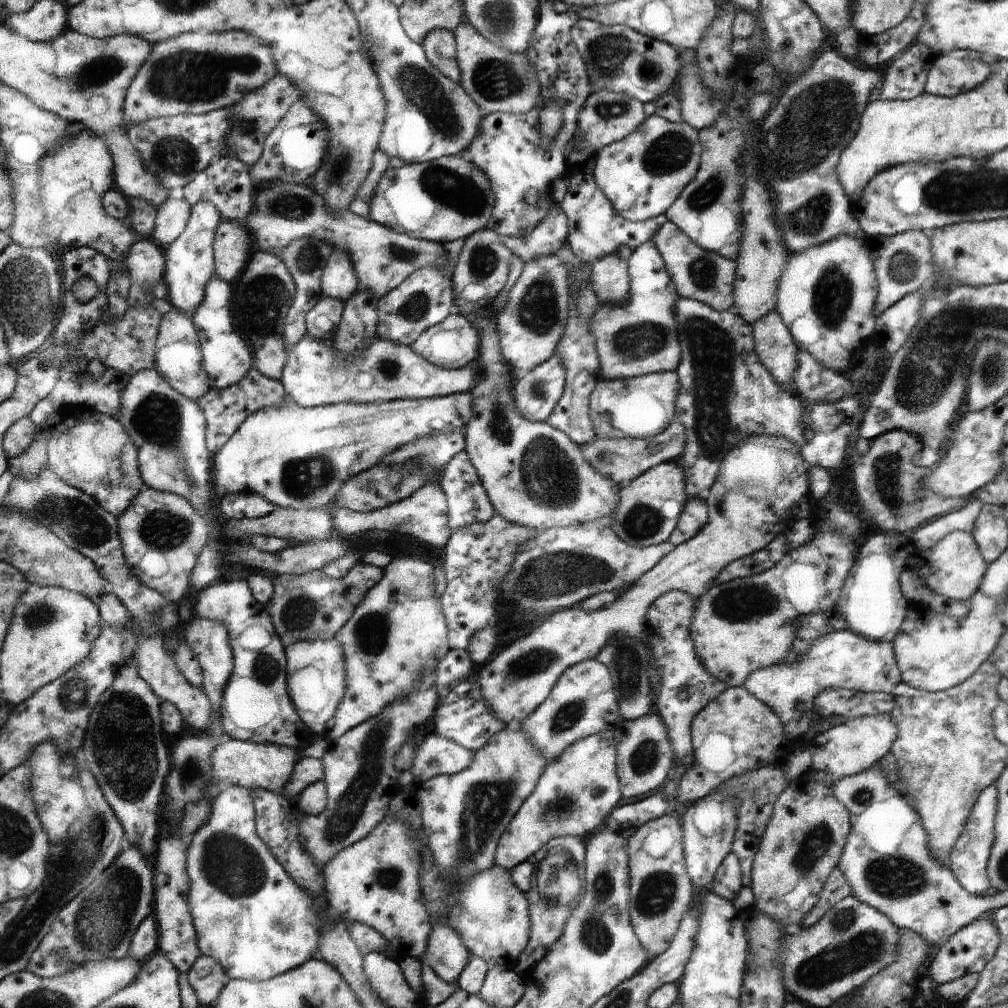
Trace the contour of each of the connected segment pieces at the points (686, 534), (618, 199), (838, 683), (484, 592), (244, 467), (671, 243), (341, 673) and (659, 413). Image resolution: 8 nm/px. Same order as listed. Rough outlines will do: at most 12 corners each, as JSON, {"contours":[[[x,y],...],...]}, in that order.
{"contours":[[[688,499],[669,542],[691,541],[707,525],[706,500]],[[648,116],[596,153],[624,220],[666,214],[701,162],[694,127]],[[845,629],[745,682],[802,737],[828,689],[891,694],[893,644]],[[498,512],[451,534],[438,594],[451,649],[498,620],[537,534]],[[472,395],[252,414],[216,490],[335,509],[348,478],[463,432]],[[669,221],[651,238],[679,297],[734,307],[738,264]],[[340,642],[285,648],[292,703],[322,735],[344,696]],[[674,371],[600,379],[600,439],[655,437],[676,420]]]}

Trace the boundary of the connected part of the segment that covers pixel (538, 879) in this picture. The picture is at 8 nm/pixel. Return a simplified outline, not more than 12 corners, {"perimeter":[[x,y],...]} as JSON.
{"perimeter":[[589,835],[530,857],[531,938],[513,972],[533,970],[586,890]]}

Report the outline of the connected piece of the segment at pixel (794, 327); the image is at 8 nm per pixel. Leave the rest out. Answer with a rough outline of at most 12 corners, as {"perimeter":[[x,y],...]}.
{"perimeter":[[858,236],[792,253],[776,312],[834,372],[875,333]]}

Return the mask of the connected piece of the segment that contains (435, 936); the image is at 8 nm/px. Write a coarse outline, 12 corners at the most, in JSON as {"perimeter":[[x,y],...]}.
{"perimeter":[[454,926],[432,928],[420,957],[438,978],[457,984],[468,950]]}

